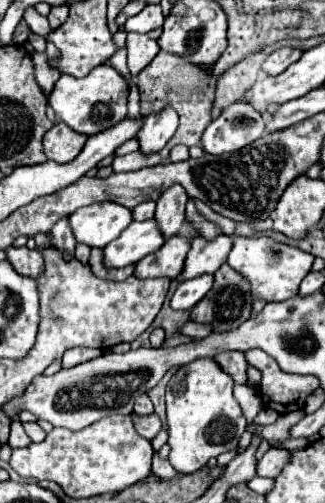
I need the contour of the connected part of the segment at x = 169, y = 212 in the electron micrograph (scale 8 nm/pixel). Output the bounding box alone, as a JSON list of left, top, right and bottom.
[155,186,187,240]

